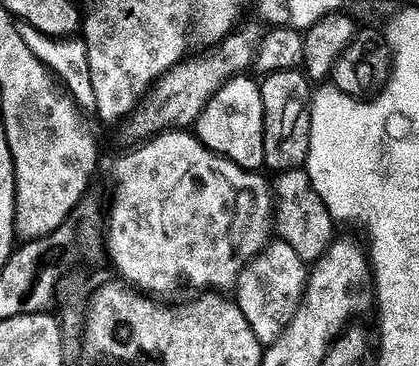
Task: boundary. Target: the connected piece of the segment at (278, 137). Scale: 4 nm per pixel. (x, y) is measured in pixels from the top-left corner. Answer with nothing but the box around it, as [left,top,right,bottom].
[261,69,312,175]

